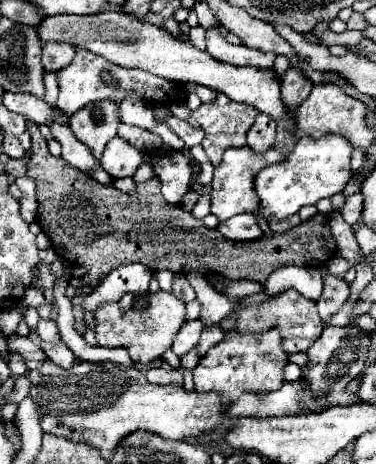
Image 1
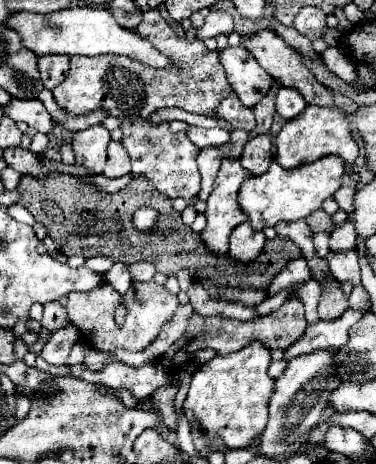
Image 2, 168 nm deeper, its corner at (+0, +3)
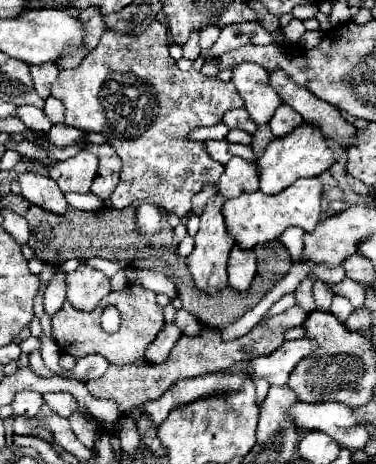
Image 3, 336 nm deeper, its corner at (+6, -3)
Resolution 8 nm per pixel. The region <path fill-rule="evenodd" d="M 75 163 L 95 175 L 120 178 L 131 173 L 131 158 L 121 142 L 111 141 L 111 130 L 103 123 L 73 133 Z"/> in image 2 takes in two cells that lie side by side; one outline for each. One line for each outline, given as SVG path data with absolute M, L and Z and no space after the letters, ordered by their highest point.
M103 123L90 125L85 130L73 133L71 146L76 156L76 165L86 168L95 175L102 175L110 141L111 130L103 126Z
M110 141L107 159L102 174L109 179L120 178L131 173L131 158L121 142Z

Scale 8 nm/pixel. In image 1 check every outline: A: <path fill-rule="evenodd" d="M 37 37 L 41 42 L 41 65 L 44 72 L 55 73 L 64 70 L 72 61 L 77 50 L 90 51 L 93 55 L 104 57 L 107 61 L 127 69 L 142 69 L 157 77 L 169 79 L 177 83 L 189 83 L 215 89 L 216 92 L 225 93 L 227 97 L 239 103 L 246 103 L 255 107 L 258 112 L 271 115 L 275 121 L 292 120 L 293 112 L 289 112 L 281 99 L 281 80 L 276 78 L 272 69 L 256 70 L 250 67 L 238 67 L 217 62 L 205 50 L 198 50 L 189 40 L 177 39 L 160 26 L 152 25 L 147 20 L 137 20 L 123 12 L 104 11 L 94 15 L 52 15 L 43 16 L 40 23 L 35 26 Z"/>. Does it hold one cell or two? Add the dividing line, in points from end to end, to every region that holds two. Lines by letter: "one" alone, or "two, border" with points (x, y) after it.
A: two, border (41, 44), (49, 41), (66, 42), (76, 50)

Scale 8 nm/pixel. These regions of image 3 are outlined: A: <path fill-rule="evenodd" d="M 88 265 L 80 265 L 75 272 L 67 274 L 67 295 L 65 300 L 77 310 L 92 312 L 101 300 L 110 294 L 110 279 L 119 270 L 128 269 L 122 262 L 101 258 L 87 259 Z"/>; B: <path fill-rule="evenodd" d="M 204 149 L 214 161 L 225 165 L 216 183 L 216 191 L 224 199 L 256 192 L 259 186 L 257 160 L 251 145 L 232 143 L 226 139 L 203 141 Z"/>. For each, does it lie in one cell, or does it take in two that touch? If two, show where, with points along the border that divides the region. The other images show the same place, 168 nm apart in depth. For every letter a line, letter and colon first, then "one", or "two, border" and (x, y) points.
A: two, border (88, 265), (99, 269), (109, 279)
B: two, border (254, 162), (234, 156), (225, 165)

